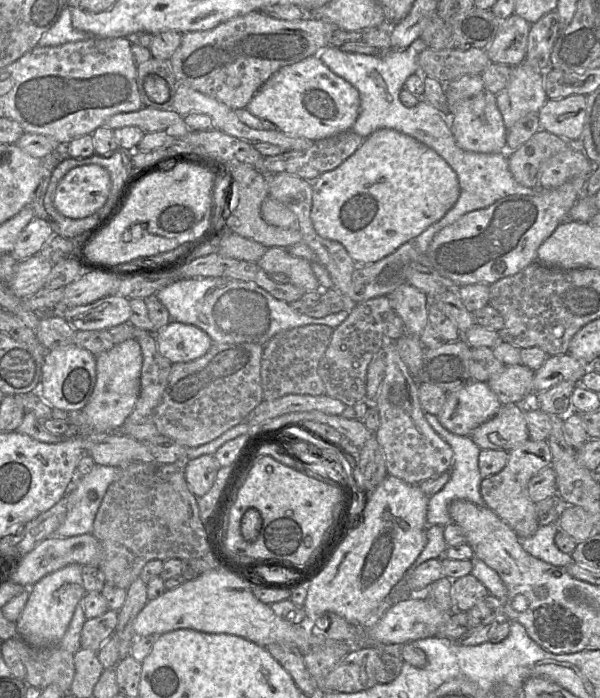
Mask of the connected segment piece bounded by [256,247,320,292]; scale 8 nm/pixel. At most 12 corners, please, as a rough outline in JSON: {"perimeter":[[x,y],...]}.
{"perimeter":[[270,247],[256,263],[268,274],[286,274],[306,292],[320,290],[307,259]]}

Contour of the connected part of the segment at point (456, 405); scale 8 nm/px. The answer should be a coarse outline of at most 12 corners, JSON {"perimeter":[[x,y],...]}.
{"perimeter":[[485,382],[446,392],[437,418],[470,436],[502,406]]}

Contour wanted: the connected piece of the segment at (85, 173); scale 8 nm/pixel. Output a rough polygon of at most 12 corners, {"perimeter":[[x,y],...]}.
{"perimeter":[[71,169],[58,183],[56,210],[82,219],[103,207],[109,172]]}

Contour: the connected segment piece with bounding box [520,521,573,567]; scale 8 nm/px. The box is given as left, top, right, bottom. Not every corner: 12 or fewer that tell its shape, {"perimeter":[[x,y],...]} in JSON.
{"perimeter":[[558,521],[520,538],[530,555],[554,566],[573,562],[555,544]]}

